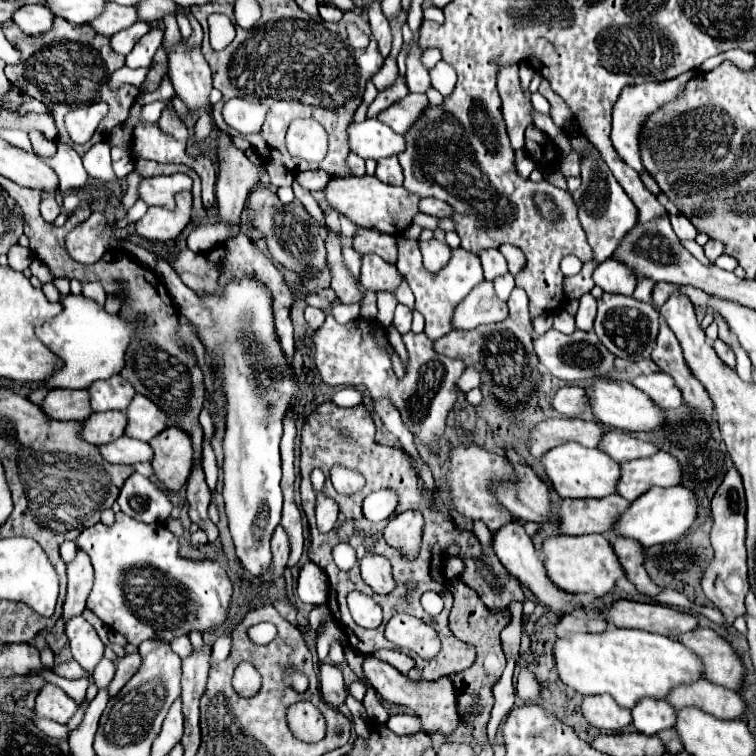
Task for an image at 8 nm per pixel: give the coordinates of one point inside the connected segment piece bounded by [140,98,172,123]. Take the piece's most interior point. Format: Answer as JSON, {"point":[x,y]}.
{"point":[151,112]}

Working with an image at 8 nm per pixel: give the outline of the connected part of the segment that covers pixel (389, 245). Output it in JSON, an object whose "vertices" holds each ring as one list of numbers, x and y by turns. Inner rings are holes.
{"vertices":[[358,228,354,234,354,250,360,254,378,254,388,264,396,264,396,236,382,234,376,230,364,230]]}

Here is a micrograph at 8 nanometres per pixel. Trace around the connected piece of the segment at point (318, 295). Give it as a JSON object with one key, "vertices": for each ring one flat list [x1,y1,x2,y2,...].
{"vertices":[[332,288,320,290,320,292,312,292,312,294,306,296,306,302,308,302,310,306,316,306,316,308,322,308,324,312,328,312,328,308,336,302,336,294,334,294]]}

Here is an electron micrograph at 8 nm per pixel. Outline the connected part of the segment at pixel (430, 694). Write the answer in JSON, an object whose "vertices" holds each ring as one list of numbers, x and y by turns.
{"vertices":[[374,656,364,658,362,674,364,674,364,682,370,684,384,700,412,708,422,718,422,728,426,734,441,732,449,735,458,726,462,726,460,714,458,714,458,704,456,704,456,688,454,688,454,682,450,676,442,676,438,680,410,680,408,676,404,676,390,664,376,660]]}

